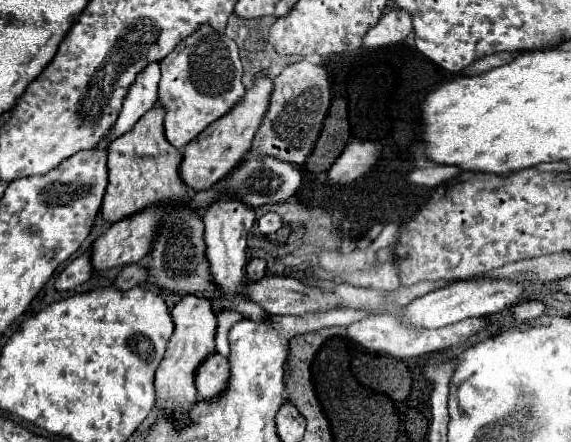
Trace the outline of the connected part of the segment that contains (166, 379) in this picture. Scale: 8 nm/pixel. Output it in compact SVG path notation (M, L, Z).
M185 295L171 311L175 333L169 341L163 365L159 365L159 371L155 373L157 385L157 401L163 411L173 411L181 423L187 423L187 417L183 415L191 403L197 399L195 385L191 383L191 375L195 375L195 367L209 355L209 351L215 351L215 327L217 319L211 307L211 301L197 295Z

